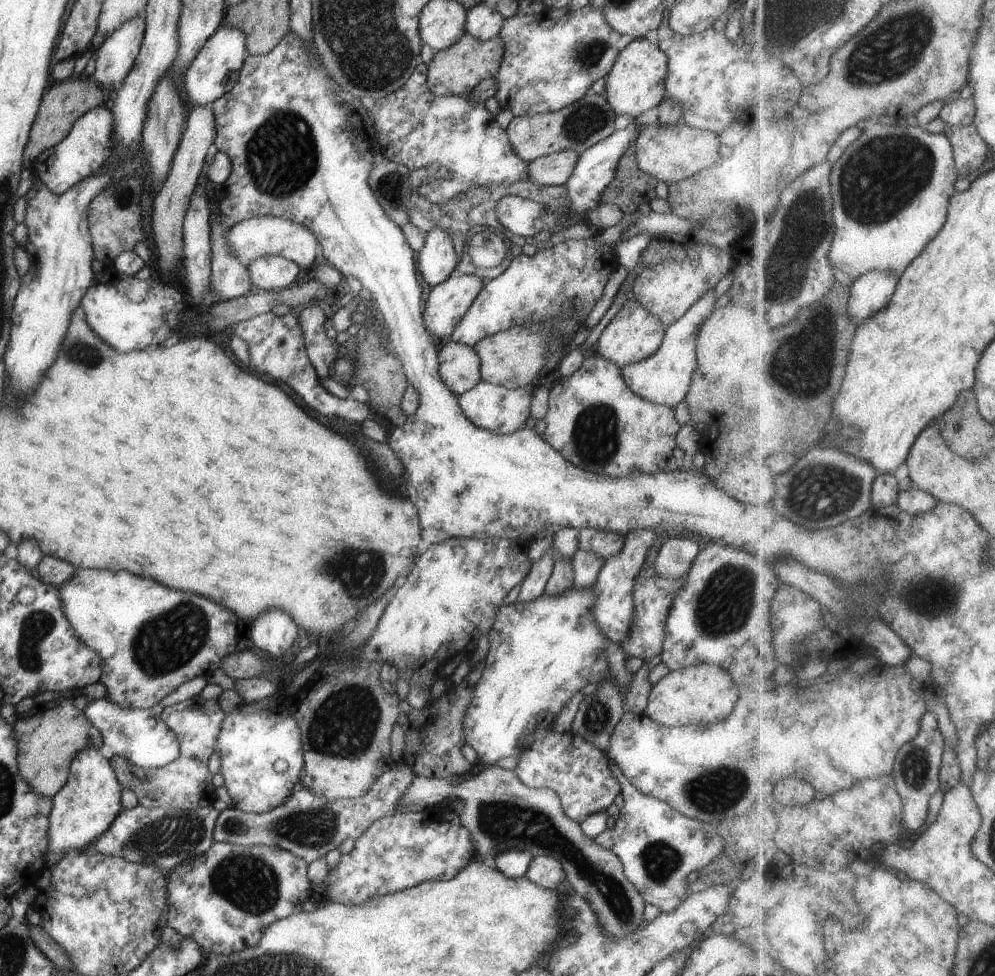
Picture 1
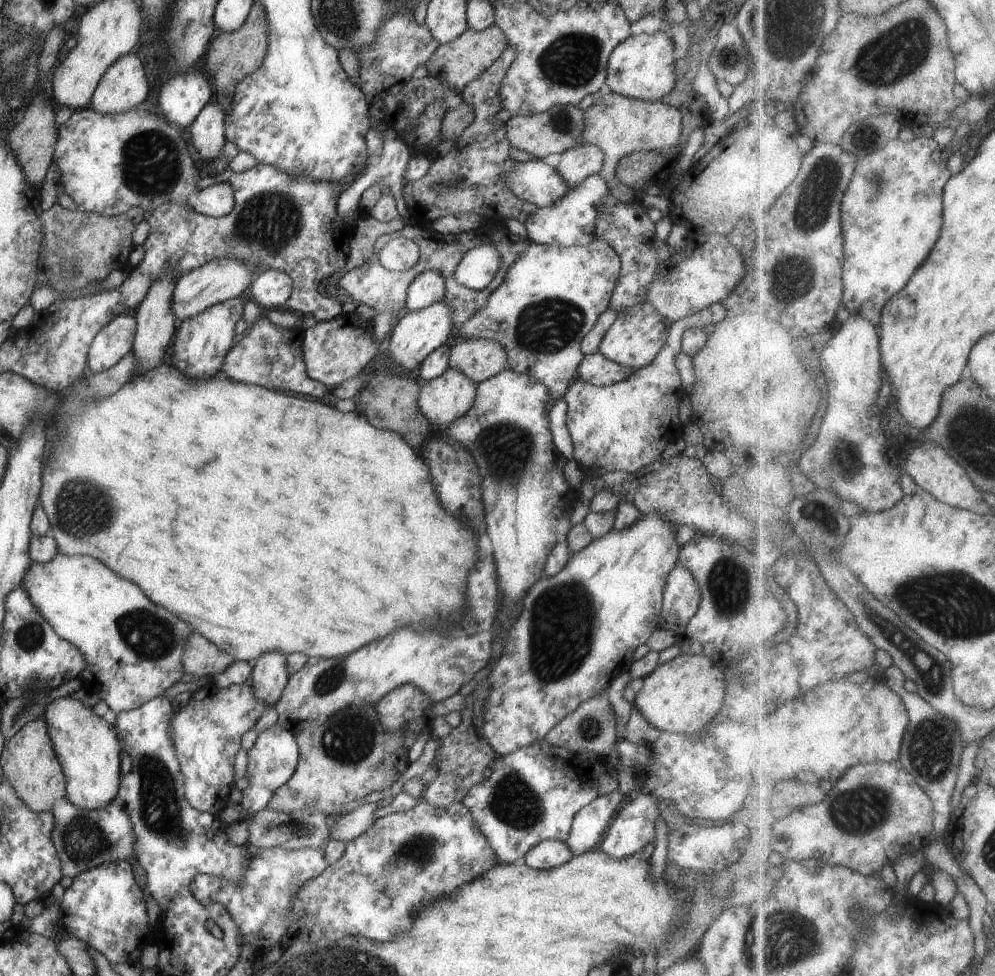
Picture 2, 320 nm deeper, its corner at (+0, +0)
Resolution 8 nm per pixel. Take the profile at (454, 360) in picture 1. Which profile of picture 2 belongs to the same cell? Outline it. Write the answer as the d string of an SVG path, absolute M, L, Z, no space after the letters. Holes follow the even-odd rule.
M448 368L434 380L419 381L418 407L433 429L447 428L474 405L478 383Z

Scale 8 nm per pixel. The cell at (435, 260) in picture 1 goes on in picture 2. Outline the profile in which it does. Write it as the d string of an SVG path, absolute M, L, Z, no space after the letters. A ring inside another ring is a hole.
M424 270L418 274L407 291L406 310L415 312L445 299L444 276L438 270Z

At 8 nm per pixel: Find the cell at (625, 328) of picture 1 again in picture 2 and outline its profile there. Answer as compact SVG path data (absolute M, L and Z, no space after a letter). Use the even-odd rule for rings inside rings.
M648 301L636 304L627 310L620 310L616 320L602 338L599 354L611 362L622 364L633 370L645 368L656 358L656 354L664 346L664 342L668 338L668 328L666 318L656 312Z

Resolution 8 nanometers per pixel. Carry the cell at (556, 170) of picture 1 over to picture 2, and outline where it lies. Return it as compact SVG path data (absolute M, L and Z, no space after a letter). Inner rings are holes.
M579 145L562 153L555 170L568 187L579 186L584 178L602 171L604 154L598 146Z

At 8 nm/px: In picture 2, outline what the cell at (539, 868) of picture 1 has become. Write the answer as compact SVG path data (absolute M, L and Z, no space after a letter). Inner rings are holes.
M548 839L534 846L521 862L533 870L544 871L561 866L572 858L574 854L565 842Z

